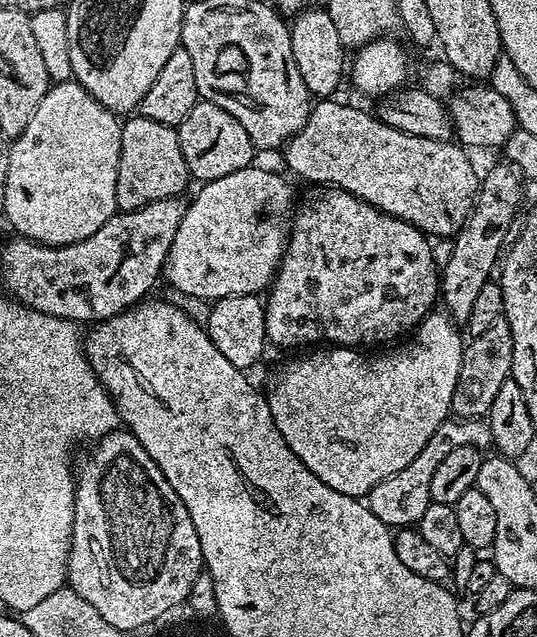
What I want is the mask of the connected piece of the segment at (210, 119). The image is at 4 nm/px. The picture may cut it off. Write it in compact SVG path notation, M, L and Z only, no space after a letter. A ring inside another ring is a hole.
M203 99L197 100L194 107L190 107L190 115L182 119L178 127L182 159L186 159L189 178L197 182L207 183L214 179L222 179L222 175L230 175L239 169L247 169L253 164L252 153L254 146L250 135L246 135L246 127L234 119L222 107Z

